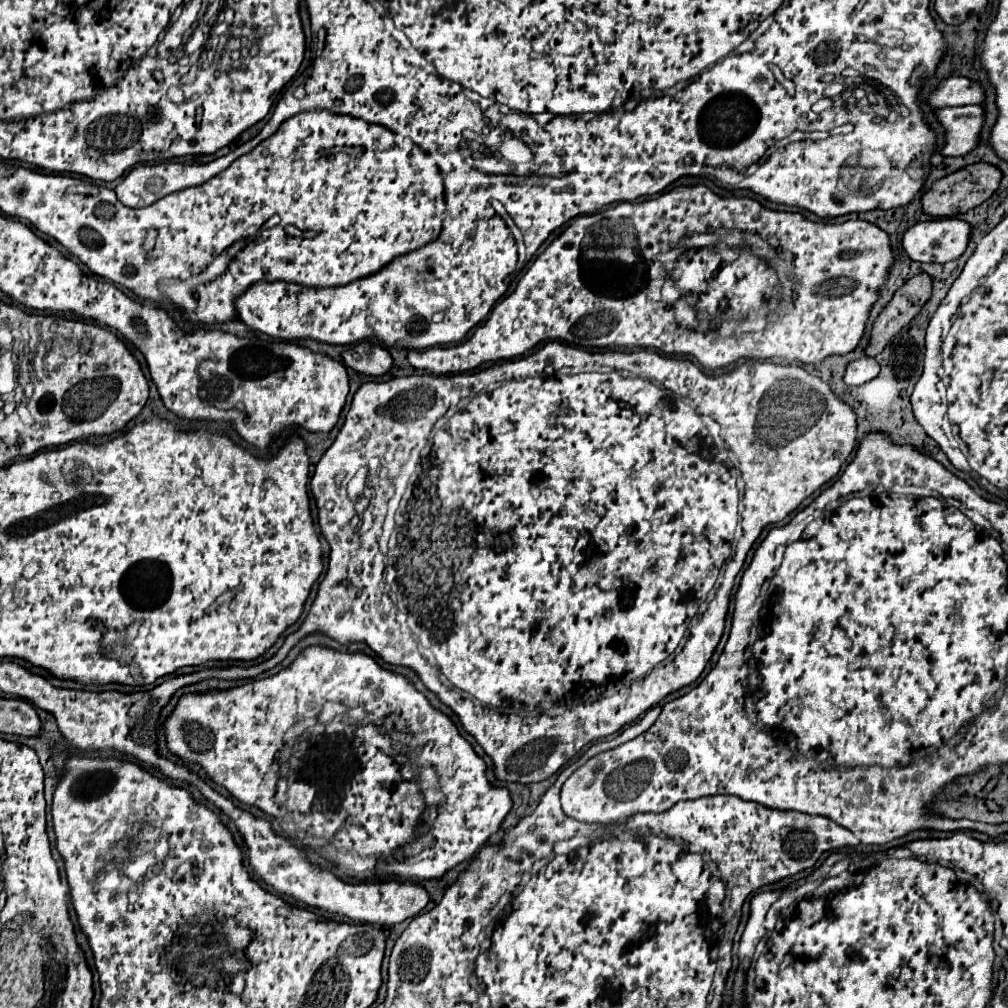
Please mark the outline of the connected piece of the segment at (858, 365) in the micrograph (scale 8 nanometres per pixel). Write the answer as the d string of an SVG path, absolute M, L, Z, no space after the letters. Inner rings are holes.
M862 357L862 359L848 363L844 383L850 387L858 387L858 385L864 385L864 383L872 381L874 377L878 377L878 373L880 373L880 365L876 363L876 359Z

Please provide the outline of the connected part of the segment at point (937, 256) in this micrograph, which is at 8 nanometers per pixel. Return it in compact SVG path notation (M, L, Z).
M958 217L924 221L904 233L902 245L914 261L948 263L966 251L970 231L970 225Z

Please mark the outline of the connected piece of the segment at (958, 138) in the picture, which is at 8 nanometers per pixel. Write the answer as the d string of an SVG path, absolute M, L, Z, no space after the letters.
M964 105L964 107L946 107L936 111L940 123L946 127L946 147L944 155L968 155L980 143L982 125L986 121L986 111L982 105Z

